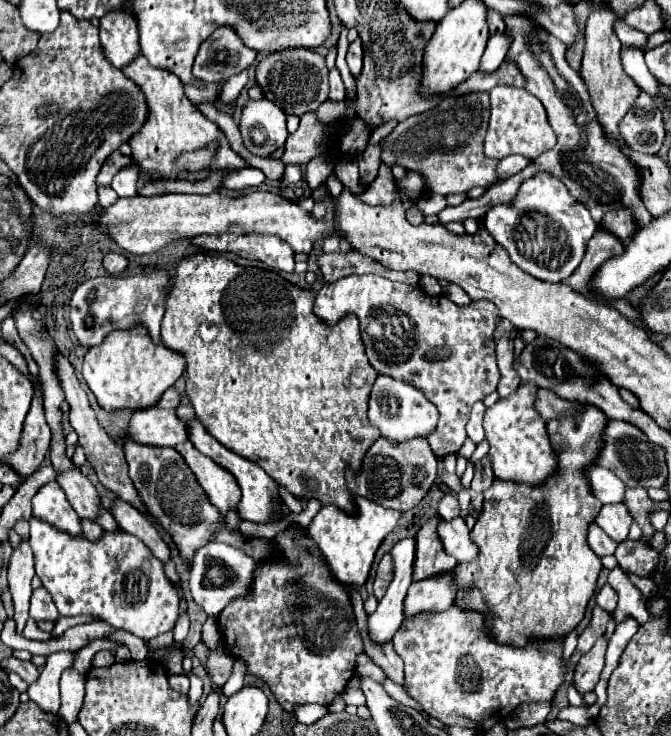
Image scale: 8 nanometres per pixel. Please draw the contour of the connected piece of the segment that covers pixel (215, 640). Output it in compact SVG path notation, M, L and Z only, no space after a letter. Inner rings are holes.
M207 619L205 625L203 625L203 637L201 637L201 641L207 647L217 647L219 645L219 639L221 639L221 633L219 633L217 619Z

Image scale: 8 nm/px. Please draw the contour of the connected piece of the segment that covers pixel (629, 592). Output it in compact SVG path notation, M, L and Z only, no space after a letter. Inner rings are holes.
M615 567L609 573L609 585L617 591L619 595L619 603L615 609L615 619L617 623L623 621L625 617L633 617L639 623L647 621L647 611L645 611L645 597L641 595L641 591L627 579L627 575L623 573L621 567Z

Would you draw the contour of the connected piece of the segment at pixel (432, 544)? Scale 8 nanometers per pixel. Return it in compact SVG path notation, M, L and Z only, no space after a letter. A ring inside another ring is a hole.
M433 515L427 523L421 525L415 541L417 541L417 555L413 563L413 579L427 579L437 573L445 573L457 565L457 559L453 559L443 547L441 539L437 535L437 523L441 521L439 515Z

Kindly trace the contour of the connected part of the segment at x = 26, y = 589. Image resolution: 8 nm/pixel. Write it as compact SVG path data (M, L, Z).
M23 543L17 551L13 551L9 561L9 591L15 603L15 623L21 633L29 619L29 597L31 597L31 579L35 575L33 569L33 551L27 543Z

